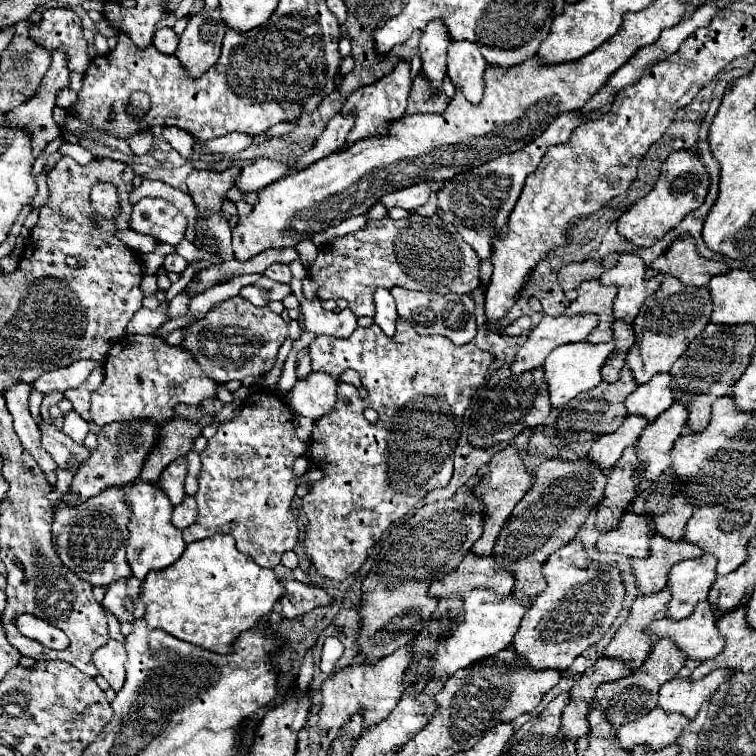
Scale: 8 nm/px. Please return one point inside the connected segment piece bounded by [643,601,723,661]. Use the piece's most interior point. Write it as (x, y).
(696, 636)

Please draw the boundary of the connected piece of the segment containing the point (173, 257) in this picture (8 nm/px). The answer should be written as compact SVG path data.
M171 253L171 255L167 255L165 257L165 269L167 271L177 271L177 273L183 273L185 271L185 267L187 267L187 261L181 257L181 255L177 255L177 253Z

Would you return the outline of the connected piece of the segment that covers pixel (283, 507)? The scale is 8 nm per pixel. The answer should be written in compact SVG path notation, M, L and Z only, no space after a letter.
M257 389L257 391L253 391L253 393L249 395L249 399L243 403L241 411L239 411L233 419L229 419L229 421L225 421L225 423L219 423L215 437L209 439L209 441L207 441L207 447L201 451L203 469L201 469L201 475L199 475L199 491L195 493L195 501L197 501L199 513L197 513L195 523L189 525L187 529L183 529L183 539L185 539L185 543L193 543L193 541L197 541L197 539L205 539L205 537L211 537L211 535L217 535L217 533L229 533L229 535L233 535L237 547L239 547L243 553L251 555L257 565L269 567L269 569L275 567L275 565L281 561L283 551L293 549L295 543L297 543L297 533L299 533L299 531L297 531L297 521L295 521L295 517L291 517L291 511L289 511L289 509L291 509L291 501L293 501L295 489L297 489L297 483L295 483L295 479L293 479L291 469L293 469L293 461L295 461L297 457L301 457L301 455L305 455L305 443L295 435L293 413L291 413L291 409L287 407L287 403L285 403L275 391L271 391L271 389Z

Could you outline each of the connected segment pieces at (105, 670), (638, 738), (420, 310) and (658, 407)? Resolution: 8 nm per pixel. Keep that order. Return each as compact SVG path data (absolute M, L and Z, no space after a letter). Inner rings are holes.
M111 639L107 645L99 647L93 653L95 667L109 681L113 691L119 691L125 683L125 667L123 667L125 661L127 661L125 645L121 641L115 641L115 639Z
M655 707L641 719L619 727L617 743L625 751L633 749L635 745L647 745L649 749L663 749L683 733L687 723L689 723L687 717L679 713L667 715L661 707Z
M393 287L391 295L397 301L397 311L401 317L413 323L415 331L419 335L445 335L449 337L455 345L465 345L469 343L475 333L475 315L473 315L473 299L471 295L439 295L439 293L419 293L419 291L409 291L403 287Z
M669 373L655 375L649 383L639 385L625 399L627 415L645 417L649 423L655 421L655 417L661 415L671 405L673 405L673 395L671 395L671 375Z

